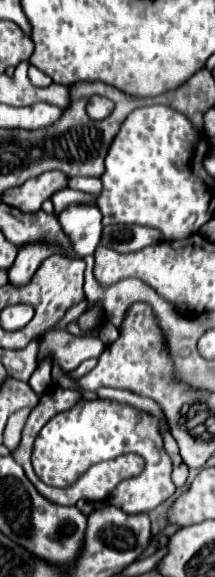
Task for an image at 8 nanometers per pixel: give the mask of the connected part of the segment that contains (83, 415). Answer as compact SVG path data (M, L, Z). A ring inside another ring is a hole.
M78 400L70 410L56 414L36 436L32 450L32 466L36 476L48 486L70 486L90 466L116 458L126 452L136 452L146 460L146 468L140 476L120 482L108 496L108 502L128 514L150 512L164 500L168 500L176 486L170 480L172 460L164 450L162 424L156 416L140 412L134 406L114 400ZM128 498L128 502L126 502Z

